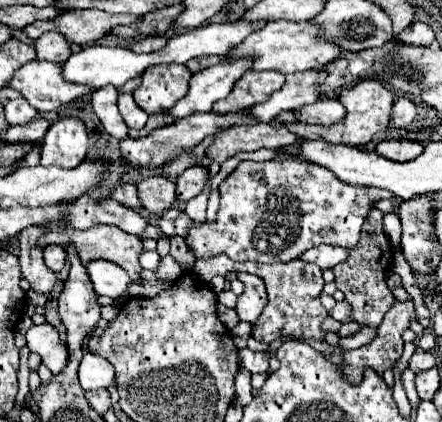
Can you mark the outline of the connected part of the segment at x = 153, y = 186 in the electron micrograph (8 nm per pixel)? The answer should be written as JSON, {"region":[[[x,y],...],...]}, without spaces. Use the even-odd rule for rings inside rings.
{"region":[[[152,176],[136,184],[142,206],[152,214],[162,214],[176,202],[176,184],[162,176]]]}

